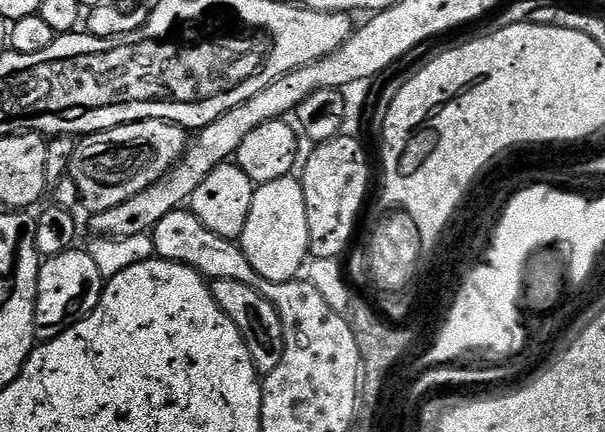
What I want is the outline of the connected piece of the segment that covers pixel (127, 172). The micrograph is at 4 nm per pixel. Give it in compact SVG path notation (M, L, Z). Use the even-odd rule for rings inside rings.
M134 121L132 125L84 136L76 144L69 170L69 176L80 189L82 208L87 208L88 214L109 211L109 207L117 207L117 203L143 193L145 187L162 180L174 169L187 152L188 144L188 134L170 121Z

